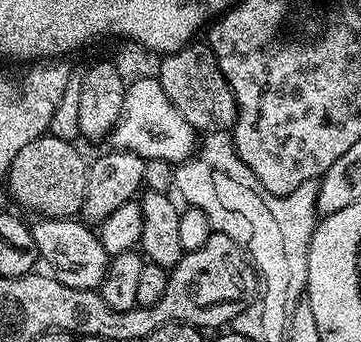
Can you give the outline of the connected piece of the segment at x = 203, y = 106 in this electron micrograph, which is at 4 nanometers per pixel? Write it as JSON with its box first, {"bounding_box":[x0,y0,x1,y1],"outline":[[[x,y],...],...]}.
{"bounding_box":[157,44,239,132],"outline":[[[188,44],[177,52],[166,55],[157,71],[161,88],[165,88],[165,96],[189,120],[189,124],[197,132],[210,132],[212,130],[230,131],[235,125],[235,118],[239,109],[235,103],[233,92],[219,70],[217,60],[213,56],[210,46],[206,44]]]}

